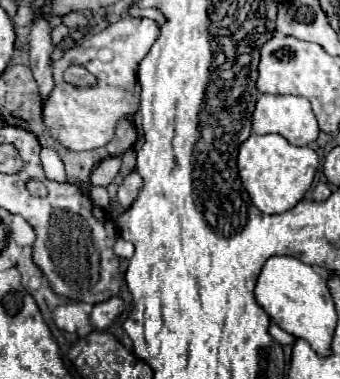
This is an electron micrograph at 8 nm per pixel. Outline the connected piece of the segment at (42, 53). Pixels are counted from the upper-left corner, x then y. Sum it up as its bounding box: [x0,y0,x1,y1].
[30,17,54,101]

